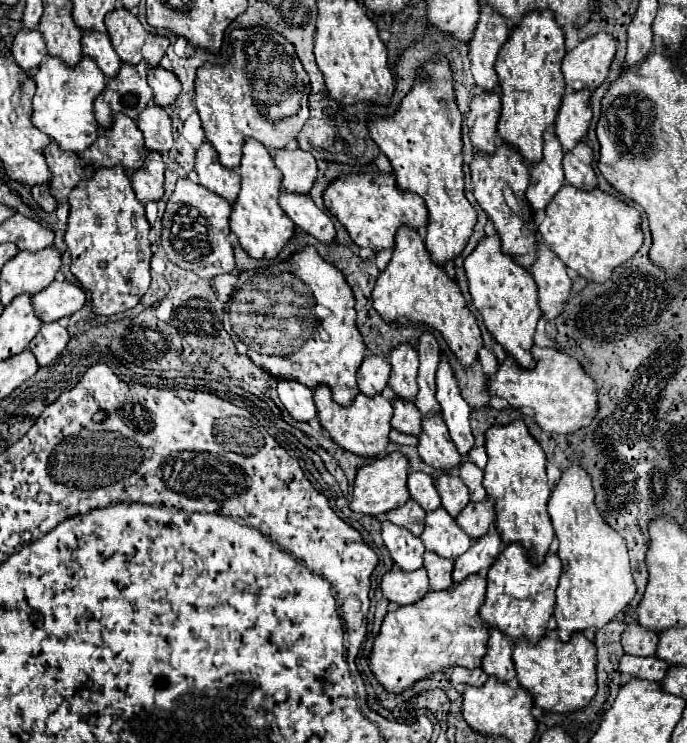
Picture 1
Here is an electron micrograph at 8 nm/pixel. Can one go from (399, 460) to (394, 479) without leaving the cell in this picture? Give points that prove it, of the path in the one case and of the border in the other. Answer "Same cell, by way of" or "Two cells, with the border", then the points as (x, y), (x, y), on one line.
Same cell, by way of (396, 470)

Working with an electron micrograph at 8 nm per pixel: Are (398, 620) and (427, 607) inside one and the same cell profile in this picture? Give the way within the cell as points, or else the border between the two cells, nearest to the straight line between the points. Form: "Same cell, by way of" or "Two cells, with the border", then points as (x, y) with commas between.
Same cell, by way of (413, 615)

